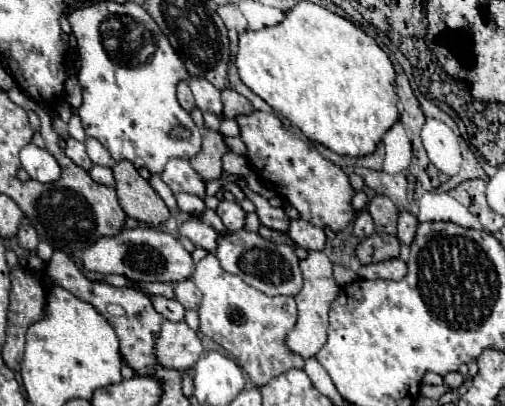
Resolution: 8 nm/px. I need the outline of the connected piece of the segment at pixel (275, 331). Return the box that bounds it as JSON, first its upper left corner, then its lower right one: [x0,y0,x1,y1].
[192,254,304,386]

